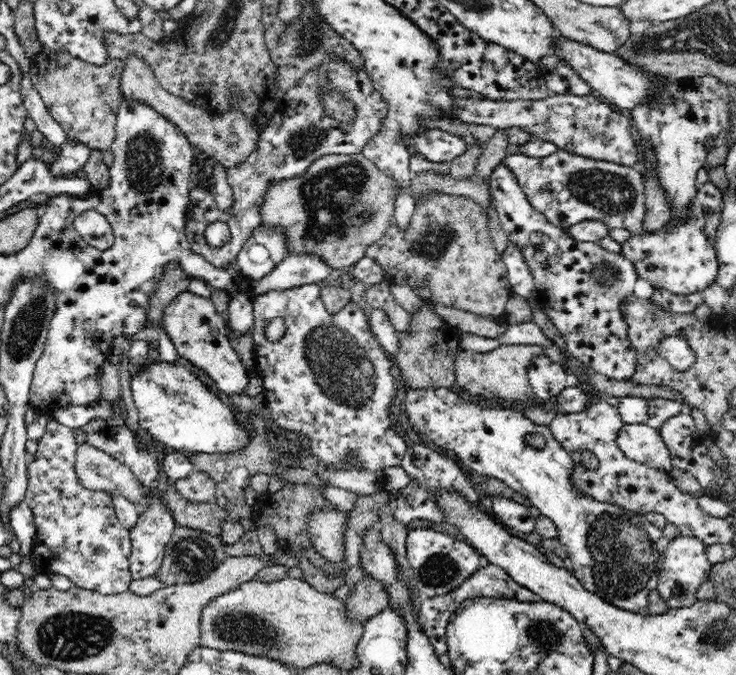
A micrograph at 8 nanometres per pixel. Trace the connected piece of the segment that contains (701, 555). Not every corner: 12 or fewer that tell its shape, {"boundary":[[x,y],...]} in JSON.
{"boundary":[[667,544],[656,589],[669,608],[694,604],[709,580],[706,545]]}

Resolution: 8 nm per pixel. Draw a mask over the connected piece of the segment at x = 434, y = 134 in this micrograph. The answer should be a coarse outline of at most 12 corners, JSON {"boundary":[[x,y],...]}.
{"boundary":[[430,129],[408,140],[409,154],[450,163],[464,139]]}

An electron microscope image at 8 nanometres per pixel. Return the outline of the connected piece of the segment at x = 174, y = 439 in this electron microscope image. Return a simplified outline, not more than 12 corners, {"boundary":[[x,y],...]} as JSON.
{"boundary":[[184,366],[132,368],[135,428],[164,446],[241,451],[252,432]]}

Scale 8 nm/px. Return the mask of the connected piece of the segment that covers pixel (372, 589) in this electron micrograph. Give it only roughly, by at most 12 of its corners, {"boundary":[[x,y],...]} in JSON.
{"boundary":[[371,576],[354,585],[345,600],[353,620],[389,606],[385,586]]}

